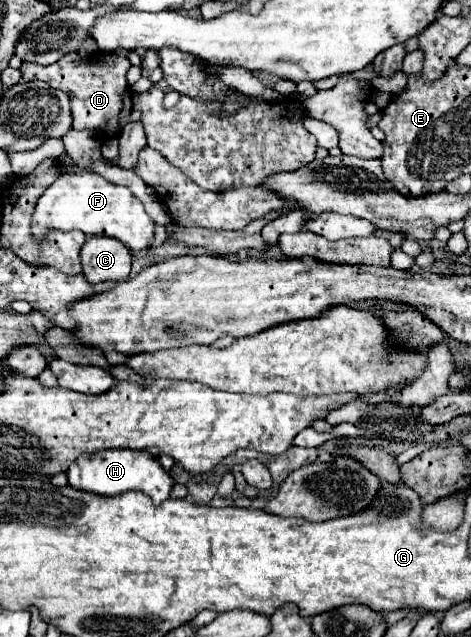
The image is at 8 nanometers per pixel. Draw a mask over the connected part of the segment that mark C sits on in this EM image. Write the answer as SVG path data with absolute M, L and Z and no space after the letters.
M89 237L81 247L83 275L89 283L127 279L131 259L131 251L113 237Z

